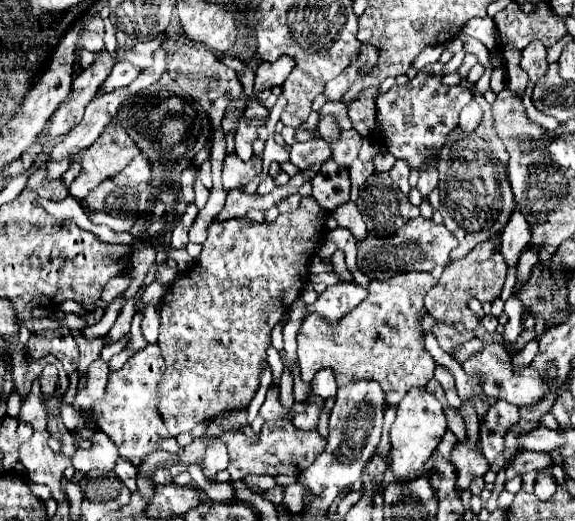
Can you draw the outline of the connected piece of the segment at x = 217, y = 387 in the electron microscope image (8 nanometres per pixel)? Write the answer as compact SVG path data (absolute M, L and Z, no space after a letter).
M309 195L301 199L295 211L281 213L273 223L255 223L245 217L211 223L199 263L191 265L171 285L167 285L159 305L161 333L157 341L167 369L161 377L161 403L157 409L173 437L193 431L197 423L203 423L209 415L217 415L217 411L247 407L251 403L259 389L267 347L271 345L271 331L309 279L307 263L325 233L325 219L329 219L329 211Z

